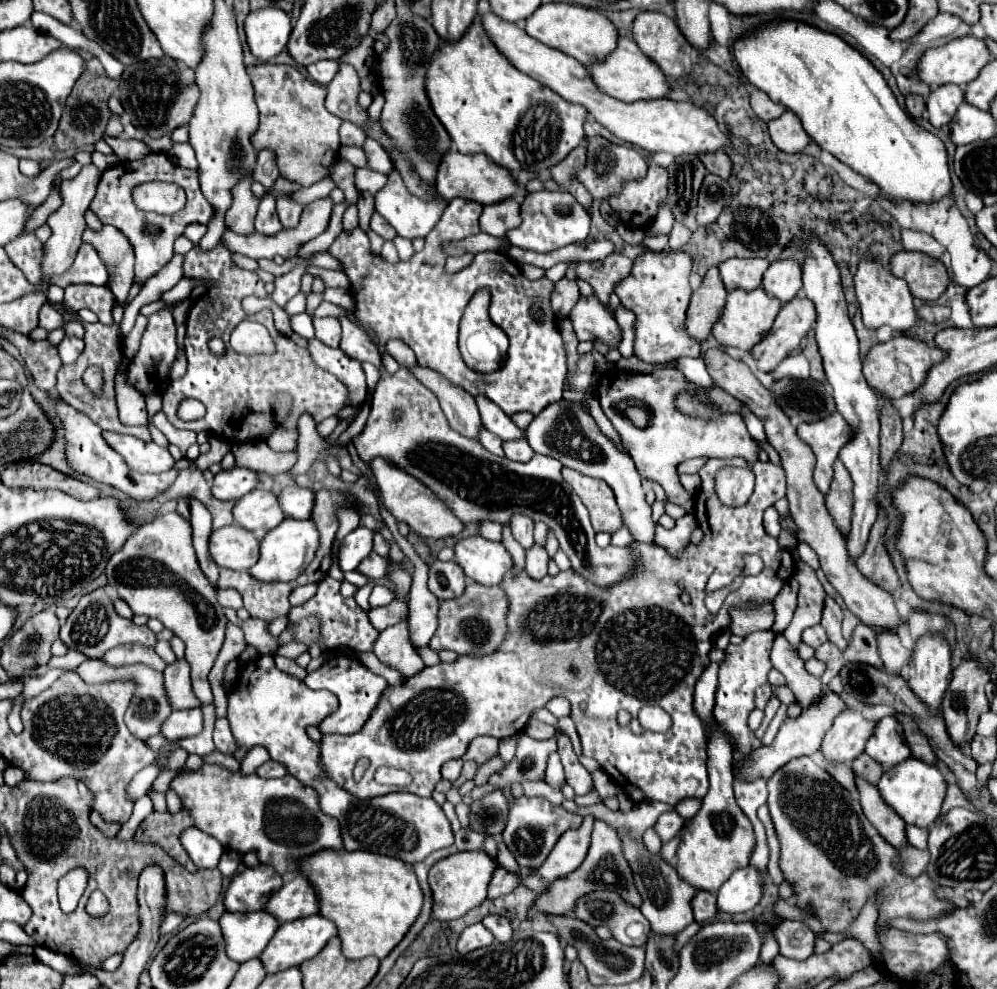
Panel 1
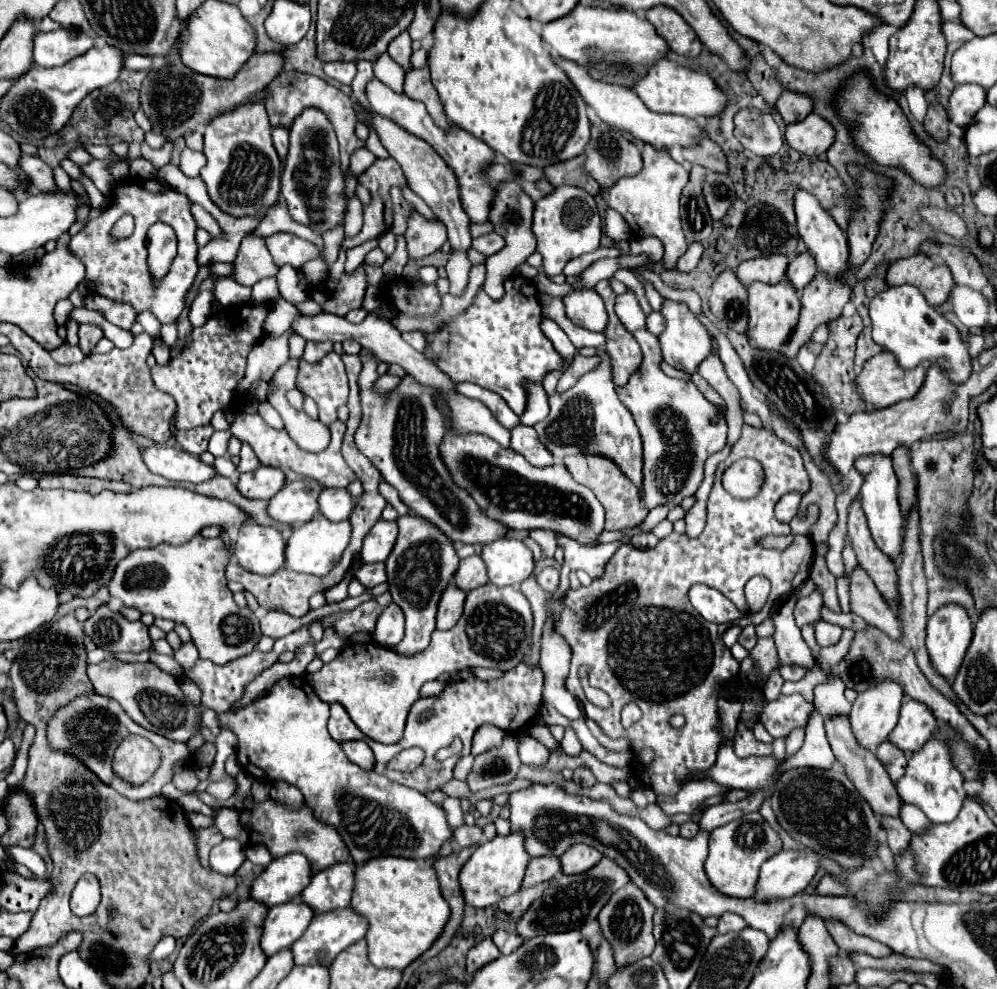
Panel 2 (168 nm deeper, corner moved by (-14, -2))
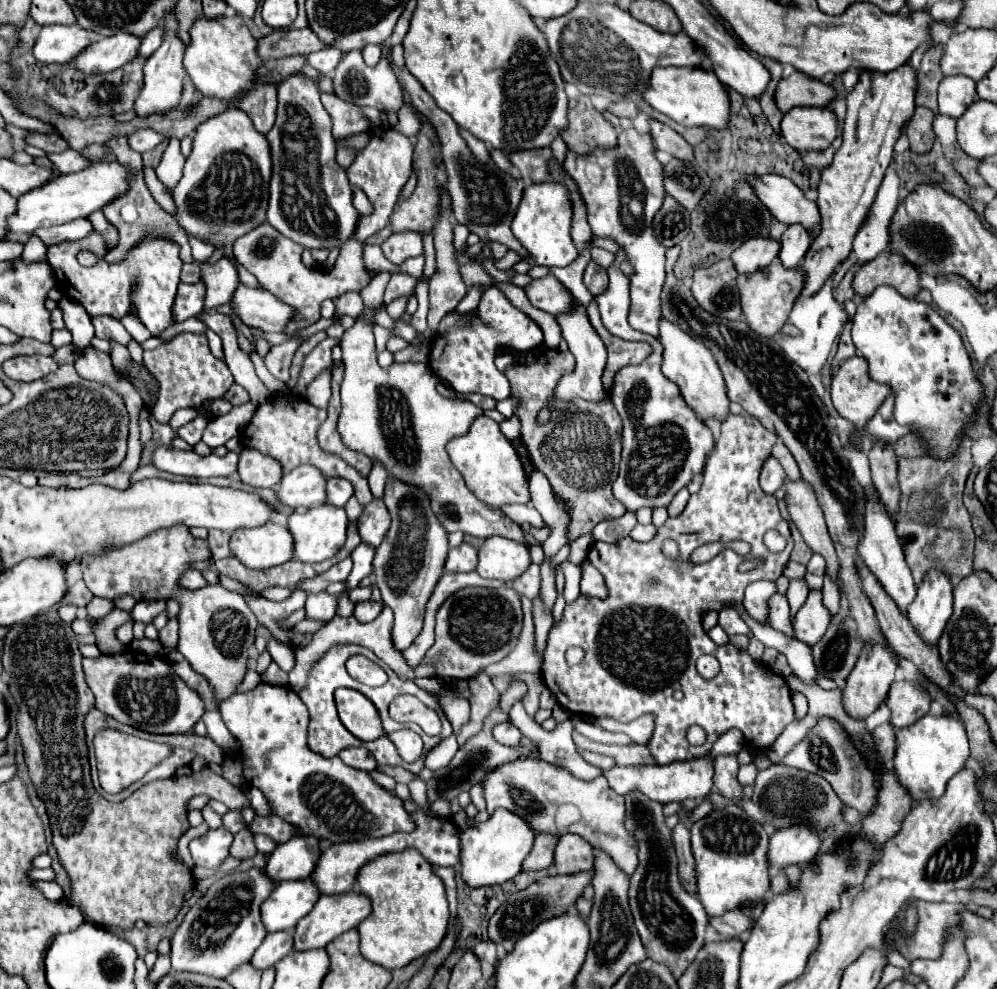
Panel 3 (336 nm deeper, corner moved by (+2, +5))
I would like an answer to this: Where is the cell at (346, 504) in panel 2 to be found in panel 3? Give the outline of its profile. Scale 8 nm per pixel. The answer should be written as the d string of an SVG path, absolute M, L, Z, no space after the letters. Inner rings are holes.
M330 478L326 484L326 502L332 506L344 506L352 496L352 484L344 478Z

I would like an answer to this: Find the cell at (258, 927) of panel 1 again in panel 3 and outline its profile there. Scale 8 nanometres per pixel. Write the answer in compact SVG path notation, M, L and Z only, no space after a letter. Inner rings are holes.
M308 878L278 884L260 908L266 932L292 930L298 920L312 910L318 898L320 892L316 892L316 888L308 884Z

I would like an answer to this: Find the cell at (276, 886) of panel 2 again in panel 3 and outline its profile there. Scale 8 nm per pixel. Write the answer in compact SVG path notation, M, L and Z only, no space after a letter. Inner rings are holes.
M296 836L276 846L276 850L268 858L264 874L276 884L284 880L304 880L308 878L308 872L312 872L318 854L320 854L318 838Z

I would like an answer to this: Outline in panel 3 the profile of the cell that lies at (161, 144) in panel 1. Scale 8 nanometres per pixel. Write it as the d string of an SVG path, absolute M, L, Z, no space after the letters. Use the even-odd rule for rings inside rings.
M118 136L118 138L112 138L112 140L108 140L108 144L110 144L112 152L118 156L118 162L120 162L122 166L124 166L124 164L128 166L130 190L128 190L124 196L116 198L116 202L112 202L112 204L108 204L108 206L104 208L104 216L108 218L110 224L114 224L114 226L118 228L118 234L120 234L120 244L118 244L118 248L114 248L114 250L110 250L110 252L106 254L106 262L116 262L116 260L124 258L124 254L126 254L132 246L136 246L144 236L164 236L164 238L170 238L170 240L178 242L178 244L182 246L182 248L180 248L180 260L182 260L182 262L194 262L194 258L192 258L192 254L190 254L190 246L188 246L188 236L186 236L186 232L178 226L178 222L176 222L172 216L168 216L168 212L164 212L164 210L156 204L156 200L152 198L150 190L146 188L143 176L144 165L140 154L130 148L126 136L122 136L122 138L120 138L120 136Z

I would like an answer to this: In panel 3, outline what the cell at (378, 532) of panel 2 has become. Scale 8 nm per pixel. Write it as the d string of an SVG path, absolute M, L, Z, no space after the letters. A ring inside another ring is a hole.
M372 500L372 504L364 506L362 516L358 518L358 532L362 542L378 548L382 538L388 532L388 524L390 524L390 514L384 506L382 500Z

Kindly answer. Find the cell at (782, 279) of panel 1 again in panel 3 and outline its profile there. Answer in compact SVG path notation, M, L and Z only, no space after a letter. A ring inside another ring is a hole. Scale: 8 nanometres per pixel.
M798 224L788 226L788 230L782 234L782 248L780 248L780 262L784 268L796 268L800 266L802 258L806 256L808 248L810 248L812 236L808 236L808 232L804 228L800 228Z

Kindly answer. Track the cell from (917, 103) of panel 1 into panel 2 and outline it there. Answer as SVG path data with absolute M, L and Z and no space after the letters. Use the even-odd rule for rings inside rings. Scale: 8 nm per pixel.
M930 105L926 119L924 119L924 129L930 137L936 141L944 141L948 137L948 113L940 105Z

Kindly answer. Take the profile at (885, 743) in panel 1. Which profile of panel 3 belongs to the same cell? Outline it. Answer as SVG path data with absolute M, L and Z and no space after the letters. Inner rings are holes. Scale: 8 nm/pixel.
M894 682L886 706L890 708L890 724L896 730L908 728L920 720L930 708L930 696L918 682Z

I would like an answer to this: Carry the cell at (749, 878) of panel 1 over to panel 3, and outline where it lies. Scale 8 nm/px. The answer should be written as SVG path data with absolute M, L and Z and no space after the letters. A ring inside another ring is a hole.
M784 828L770 836L768 870L784 872L788 866L806 866L820 848L820 836L810 828Z

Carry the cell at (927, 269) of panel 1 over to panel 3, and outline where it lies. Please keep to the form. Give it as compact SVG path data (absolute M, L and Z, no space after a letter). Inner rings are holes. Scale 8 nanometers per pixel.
M882 252L874 260L866 262L856 274L854 274L854 292L860 296L868 296L876 286L892 286L896 288L904 298L916 298L916 294L922 290L920 286L920 270L906 262L904 256Z

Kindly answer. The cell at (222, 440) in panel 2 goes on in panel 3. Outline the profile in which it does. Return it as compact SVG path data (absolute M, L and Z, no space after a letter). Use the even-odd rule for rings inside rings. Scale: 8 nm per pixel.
M248 402L244 406L234 406L226 416L210 418L208 426L206 426L204 434L202 434L202 442L208 444L210 448L218 448L228 438L240 436L242 434L242 426L250 420L254 410L256 410L256 406L252 402Z

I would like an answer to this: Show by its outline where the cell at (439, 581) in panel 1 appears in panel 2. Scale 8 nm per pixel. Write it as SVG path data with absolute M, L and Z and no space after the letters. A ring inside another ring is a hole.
M472 555L468 559L460 561L460 567L454 575L454 583L464 589L464 591L472 591L476 587L482 587L488 583L488 575L486 575L486 565L482 561L482 557Z

